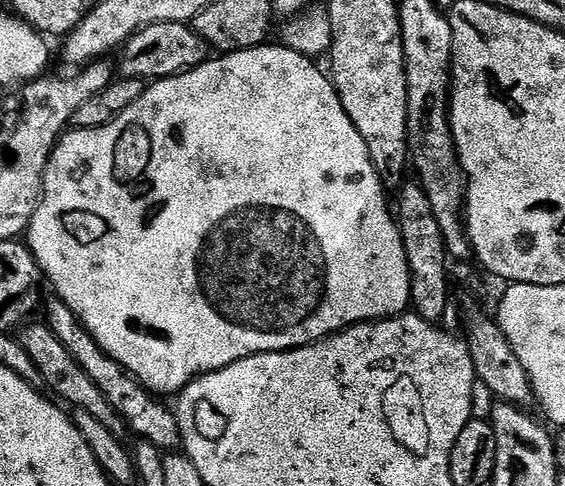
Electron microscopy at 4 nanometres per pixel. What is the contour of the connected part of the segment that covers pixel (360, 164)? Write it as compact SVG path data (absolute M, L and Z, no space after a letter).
M283 46L268 47L241 48L239 52L220 54L215 58L208 59L205 64L198 65L197 68L191 68L188 72L180 72L177 76L167 76L164 80L151 81L145 87L142 98L138 98L138 102L134 102L134 106L126 106L126 110L122 110L122 114L118 114L118 118L114 118L114 122L97 128L78 128L65 131L56 147L52 149L48 168L44 172L44 194L40 197L40 205L36 208L34 218L26 233L27 246L34 254L36 265L40 267L43 279L47 283L49 280L53 290L56 291L53 293L59 300L66 302L66 306L70 306L70 310L74 310L74 314L78 314L78 318L86 326L86 330L90 330L94 342L98 342L98 346L102 346L102 350L106 350L106 354L110 354L110 358L114 358L114 362L118 362L127 372L132 373L143 388L148 388L161 398L169 398L168 396L172 395L175 397L183 392L184 387L192 383L196 377L205 376L207 372L216 372L247 356L257 356L263 352L289 352L291 348L304 348L308 344L317 344L318 341L333 336L336 332L343 332L345 328L351 328L353 324L386 320L390 316L407 313L412 302L410 294L412 275L406 262L406 250L400 237L399 223L394 219L390 200L388 204L387 198L384 197L386 189L374 170L370 150L366 150L366 142L362 142L362 134L358 134L354 122L350 122L346 110L342 110L342 102L338 98L335 86L332 85L331 79L325 73L323 76L312 65L315 63L309 57Z

